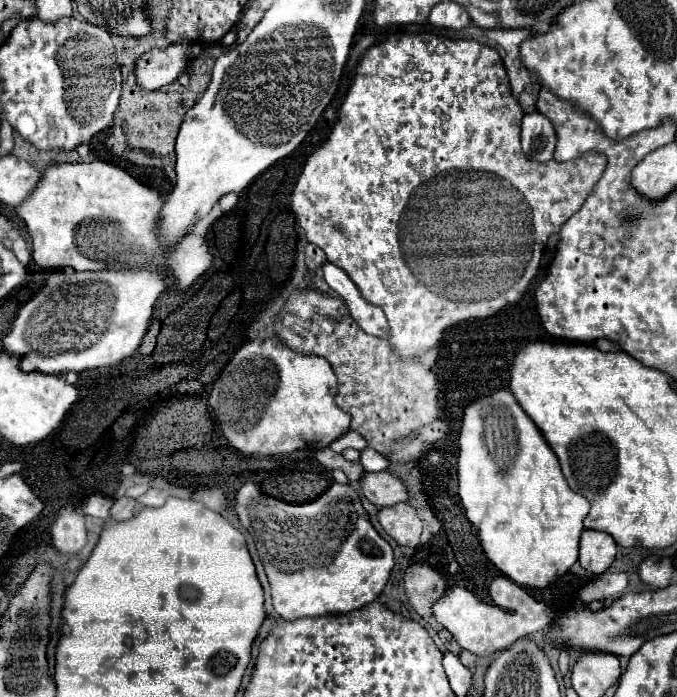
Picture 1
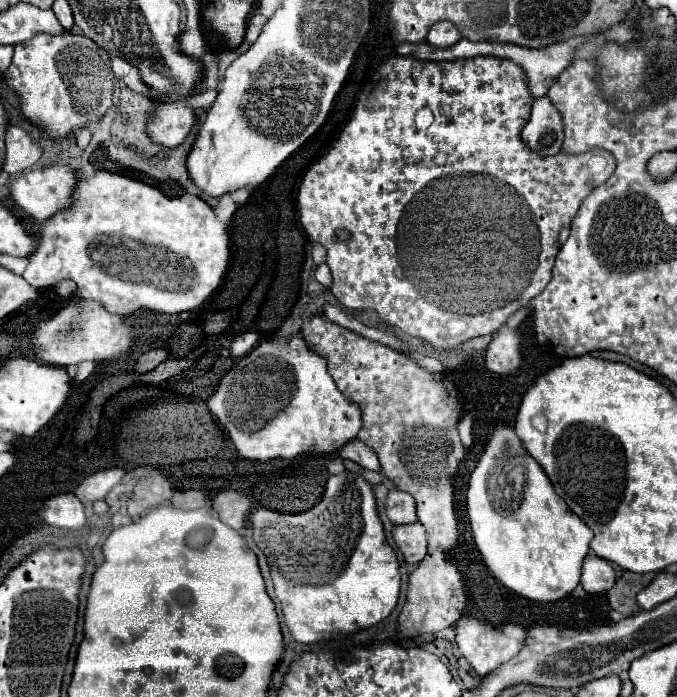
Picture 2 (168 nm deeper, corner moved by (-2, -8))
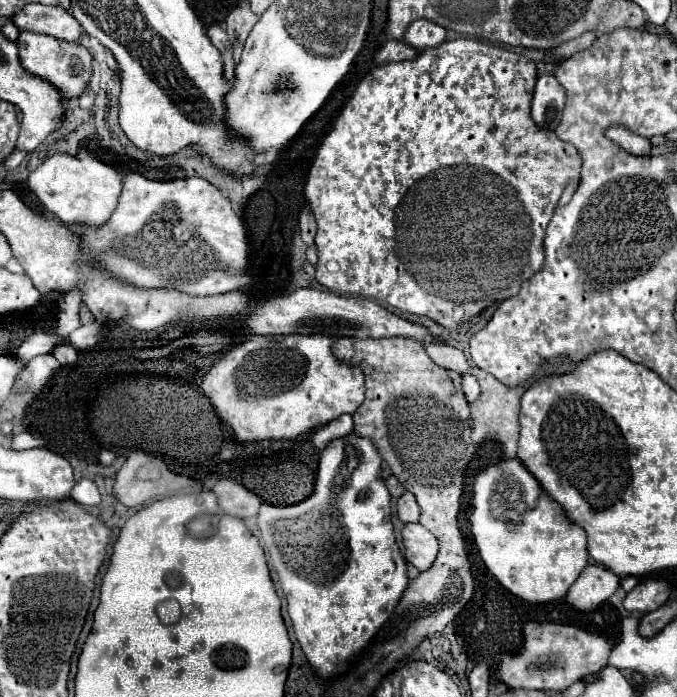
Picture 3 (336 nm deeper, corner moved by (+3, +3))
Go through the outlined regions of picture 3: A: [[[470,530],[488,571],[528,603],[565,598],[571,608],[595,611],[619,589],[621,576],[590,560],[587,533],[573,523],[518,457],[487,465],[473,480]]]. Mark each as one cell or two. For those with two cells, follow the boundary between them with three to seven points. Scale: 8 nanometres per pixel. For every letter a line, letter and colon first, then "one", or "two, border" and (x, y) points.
A: two, border (590, 560), (569, 586), (565, 597)

